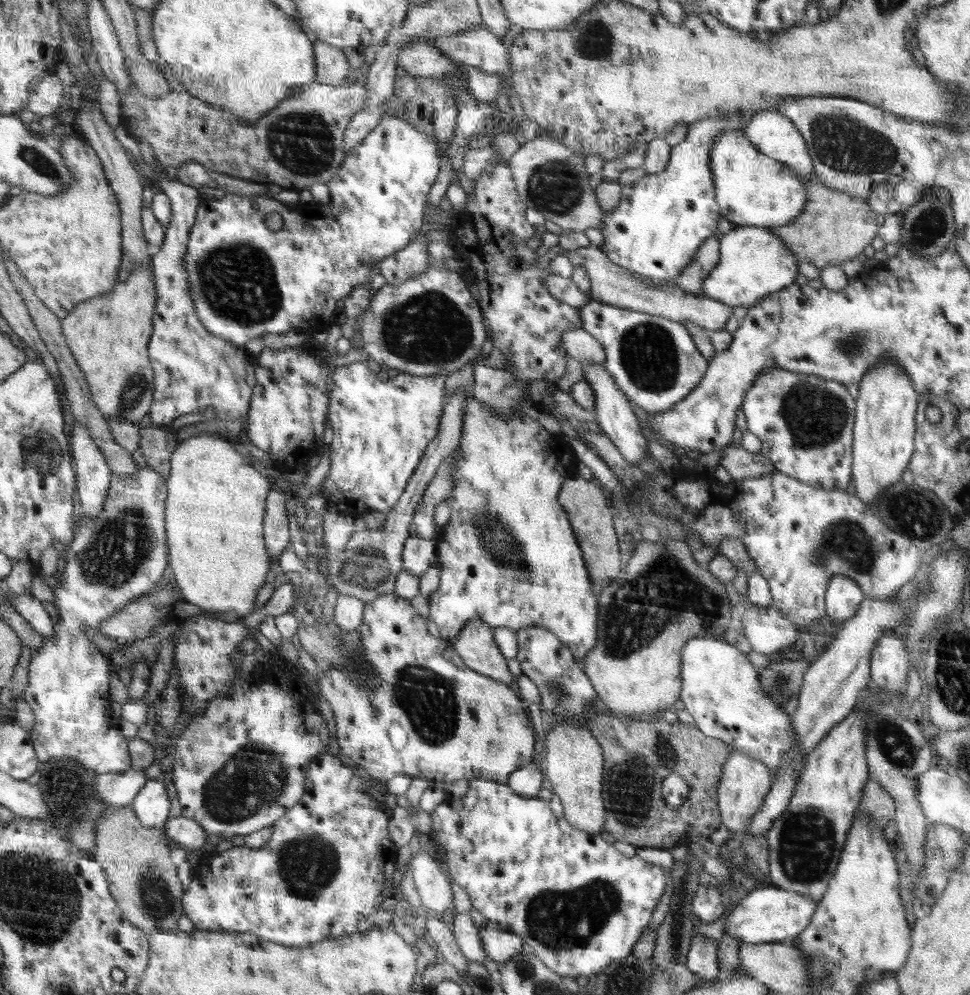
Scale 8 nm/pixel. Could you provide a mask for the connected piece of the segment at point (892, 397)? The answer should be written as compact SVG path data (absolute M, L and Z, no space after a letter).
M884 361L872 367L859 382L852 430L852 478L856 494L868 504L878 494L901 480L914 453L915 415L919 402L906 371L896 361Z

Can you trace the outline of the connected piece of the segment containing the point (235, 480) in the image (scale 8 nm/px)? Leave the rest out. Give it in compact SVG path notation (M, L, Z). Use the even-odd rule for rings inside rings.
M200 434L181 441L174 450L170 466L169 498L166 505L166 539L170 549L172 578L185 601L202 610L234 610L245 617L256 610L254 598L266 582L270 570L268 547L265 543L264 508L271 484L260 472L248 466L238 450L216 434Z

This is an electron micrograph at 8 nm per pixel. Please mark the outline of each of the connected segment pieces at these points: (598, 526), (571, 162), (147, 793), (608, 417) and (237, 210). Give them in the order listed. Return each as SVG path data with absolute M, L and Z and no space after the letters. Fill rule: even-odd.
M573 474L562 485L559 502L568 515L568 522L570 522L580 550L585 551L585 561L588 563L590 578L593 578L595 584L595 593L600 594L612 582L612 578L623 571L616 534L612 528L612 516L606 508L608 506L606 498L604 498L602 490L598 488L597 482Z
M538 134L535 139L523 142L509 159L521 201L529 210L541 212L545 220L558 224L564 232L580 232L587 228L601 230L604 211L590 186L591 177L584 168L585 158L549 134Z
M148 779L136 794L130 805L142 826L162 828L170 814L170 798L164 784L156 779Z
M582 361L582 368L584 369L583 380L587 382L592 391L594 391L595 409L598 418L598 427L602 433L610 439L618 448L622 458L632 464L638 466L638 462L642 462L642 458L649 453L647 450L647 443L642 429L630 406L629 399L623 394L622 390L616 386L614 379L608 372L604 363L593 363Z
M385 115L380 119L378 126L375 126L366 138L363 138L346 156L345 160L338 167L332 181L328 181L326 186L330 190L331 201L324 204L313 204L313 209L309 209L307 204L282 204L276 199L266 197L250 198L229 194L219 199L201 199L197 206L196 220L190 231L190 238L187 244L187 251L183 258L183 263L189 272L189 282L192 288L192 296L195 302L195 311L201 318L201 322L206 326L210 334L218 335L220 338L228 339L235 345L244 345L248 340L254 340L264 336L264 334L288 333L294 329L320 328L327 330L330 325L336 323L337 312L335 310L338 300L345 300L355 286L371 282L373 274L379 273L378 265L392 254L405 248L410 243L410 238L420 230L422 226L422 214L424 214L424 202L429 197L430 190L433 189L439 177L440 158L438 158L438 145L433 136L428 136L417 130L409 122L396 116ZM268 214L280 214L284 218L284 224L280 230L270 230L266 225Z

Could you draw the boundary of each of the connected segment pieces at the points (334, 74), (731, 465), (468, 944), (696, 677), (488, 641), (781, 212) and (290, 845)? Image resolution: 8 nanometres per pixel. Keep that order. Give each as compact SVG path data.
M315 41L314 55L317 56L318 83L343 85L351 68L343 50L330 47L326 42Z
M740 445L737 447L726 446L722 451L723 456L718 466L722 466L732 479L756 478L772 473L773 466L770 464L770 460L761 452L752 454Z
M458 913L453 921L452 935L458 949L470 961L482 963L493 969L492 963L484 953L480 930L474 926L471 915Z
M697 636L686 642L683 648L681 677L683 678L681 697L685 709L693 716L695 725L710 738L717 738L728 744L733 751L742 752L766 763L776 773L783 764L783 756L793 750L795 732L790 728L790 716L782 712L776 701L765 693L758 684L758 672L748 662L744 653L738 652L724 640L716 640L716 636Z
M470 620L453 643L470 669L506 684L512 682L505 655L500 654L495 630L483 620Z
M743 129L727 130L715 138L712 148L713 182L717 184L717 203L730 222L742 226L781 227L788 225L805 208L809 196L809 183L791 170L786 163L762 154L750 142Z
M329 752L314 757L314 762L310 761L310 782L306 783L306 794L303 794L302 802L298 806L294 805L294 810L278 822L278 826L272 827L270 840L260 848L248 846L235 846L224 852L218 853L210 862L210 876L212 884L202 884L202 880L194 878L190 888L186 890L185 903L186 917L193 922L194 929L197 930L219 930L220 932L242 932L256 934L259 938L265 939L274 944L292 947L302 947L316 945L318 942L332 940L332 938L348 937L350 934L364 933L378 928L377 926L392 925L394 917L402 919L406 924L414 922L413 907L408 900L404 900L403 894L394 892L394 862L396 862L396 845L388 838L388 816L384 812L383 804L379 803L368 793L364 779L354 773L352 769L338 757Z

